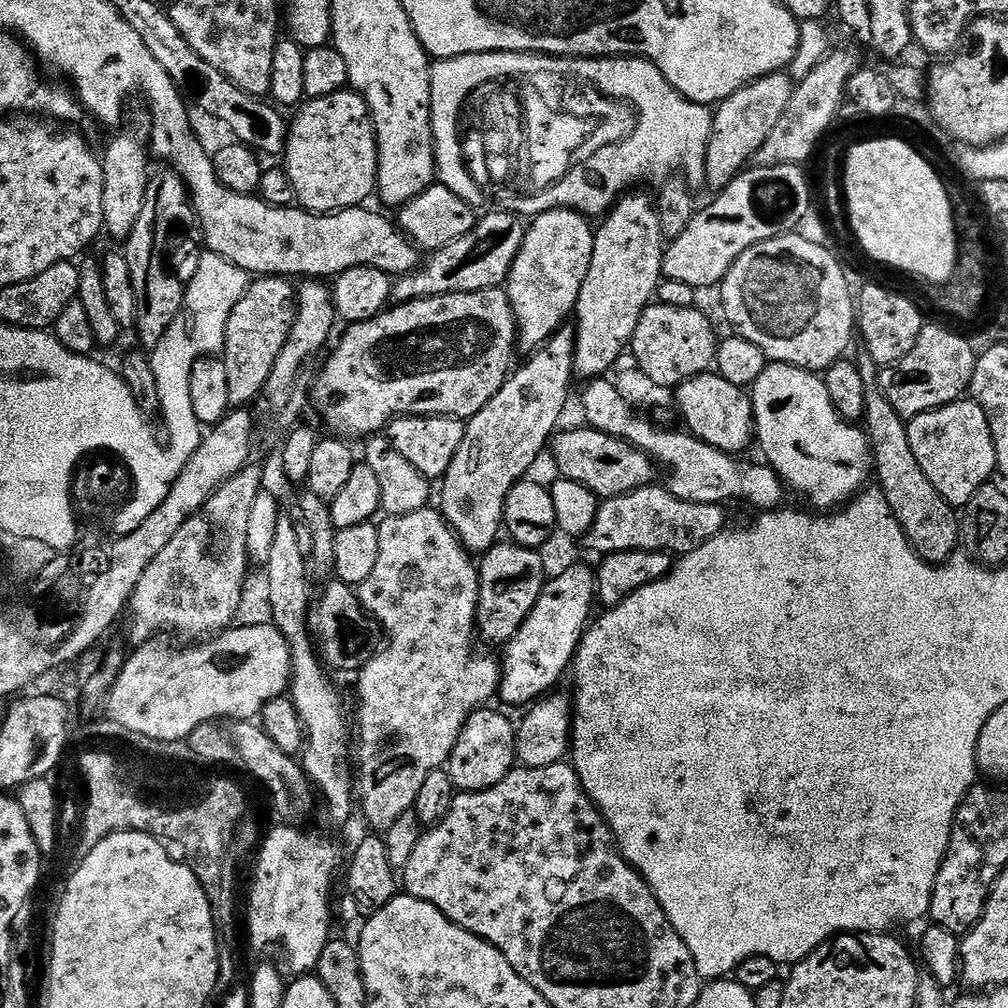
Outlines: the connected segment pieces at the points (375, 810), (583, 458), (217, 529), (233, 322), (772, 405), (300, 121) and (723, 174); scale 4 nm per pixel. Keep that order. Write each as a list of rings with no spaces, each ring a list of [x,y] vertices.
[[[429,506],[422,510],[414,510],[414,514],[402,514],[381,519],[378,524],[378,563],[366,582],[358,585],[358,595],[362,606],[369,616],[380,625],[386,643],[376,653],[376,657],[365,668],[360,669],[360,745],[355,745],[354,756],[360,759],[360,772],[358,768],[358,800],[364,803],[364,816],[368,819],[369,829],[383,834],[387,832],[402,814],[413,811],[416,807],[418,790],[430,778],[432,772],[441,771],[447,765],[450,754],[458,742],[458,734],[462,734],[462,726],[470,718],[470,714],[480,711],[481,708],[491,705],[492,699],[497,699],[500,690],[500,673],[502,664],[496,660],[478,643],[478,594],[480,593],[480,569],[477,561],[473,559],[464,543],[460,541],[456,531],[444,520],[443,512]]]
[[[581,426],[572,428],[569,432],[564,431],[557,431],[550,444],[550,453],[556,459],[556,468],[560,471],[557,473],[565,480],[586,486],[601,501],[630,494],[636,488],[647,488],[657,483],[657,465],[641,448],[619,440],[616,436],[607,436],[597,428]]]
[[[256,462],[249,463],[247,468],[243,468],[242,471],[240,471],[238,474],[234,474],[234,478],[230,478],[225,482],[223,486],[220,487],[219,490],[217,490],[216,493],[214,493],[211,498],[204,503],[204,507],[201,511],[197,512],[195,516],[190,517],[187,522],[184,523],[182,526],[182,530],[178,530],[178,534],[174,536],[174,538],[170,539],[170,542],[167,543],[165,547],[163,547],[162,552],[158,554],[156,558],[150,564],[147,566],[145,573],[142,574],[141,581],[138,582],[137,588],[133,592],[133,596],[131,598],[130,603],[130,613],[132,612],[132,636],[134,639],[136,639],[135,643],[137,645],[147,644],[149,640],[153,639],[157,634],[164,634],[160,632],[181,632],[184,636],[200,636],[196,638],[211,638],[216,635],[218,632],[224,631],[226,628],[233,627],[234,621],[232,620],[235,618],[236,615],[240,612],[240,603],[244,600],[244,579],[248,576],[248,564],[250,565],[250,557],[248,555],[248,535],[250,534],[250,514],[254,514],[254,502],[256,499],[260,497],[262,494],[262,487],[264,484],[264,476],[262,473],[260,473],[260,468],[258,465],[256,465]]]
[[[262,276],[249,283],[246,294],[242,294],[238,306],[234,306],[222,353],[226,374],[230,374],[230,402],[233,409],[248,408],[256,399],[261,399],[270,378],[270,370],[274,370],[274,362],[278,362],[282,346],[286,346],[286,338],[296,321],[296,289],[297,285],[291,279],[283,276]]]
[[[769,363],[750,389],[752,413],[756,419],[755,443],[764,451],[763,459],[771,466],[789,489],[808,499],[812,510],[836,510],[848,503],[869,483],[874,468],[872,445],[863,427],[844,420],[834,410],[830,394],[817,373],[789,364]]]
[[[345,90],[309,99],[296,114],[288,125],[288,144],[282,157],[284,173],[294,185],[296,204],[317,214],[367,205],[376,192],[378,146],[366,101],[354,90]]]
[[[772,72],[746,85],[730,98],[721,100],[712,118],[712,137],[704,155],[704,179],[707,187],[722,190],[753,163],[756,152],[770,138],[770,130],[778,126],[778,118],[786,114],[794,81],[784,72]]]

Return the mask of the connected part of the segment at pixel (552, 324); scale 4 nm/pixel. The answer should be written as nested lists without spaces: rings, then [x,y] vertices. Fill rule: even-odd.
[[[551,208],[527,225],[518,258],[506,281],[506,291],[516,319],[519,351],[531,354],[555,332],[565,327],[564,320],[576,311],[578,294],[590,270],[596,237],[589,217],[571,208]]]

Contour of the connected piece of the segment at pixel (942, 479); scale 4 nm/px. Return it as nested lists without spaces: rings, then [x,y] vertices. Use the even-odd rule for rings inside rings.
[[[955,400],[952,404],[911,417],[907,425],[910,447],[914,450],[914,458],[918,458],[918,466],[922,466],[926,478],[930,478],[938,494],[942,494],[953,508],[963,509],[970,498],[997,475],[990,422],[986,422],[986,414],[975,400]]]

